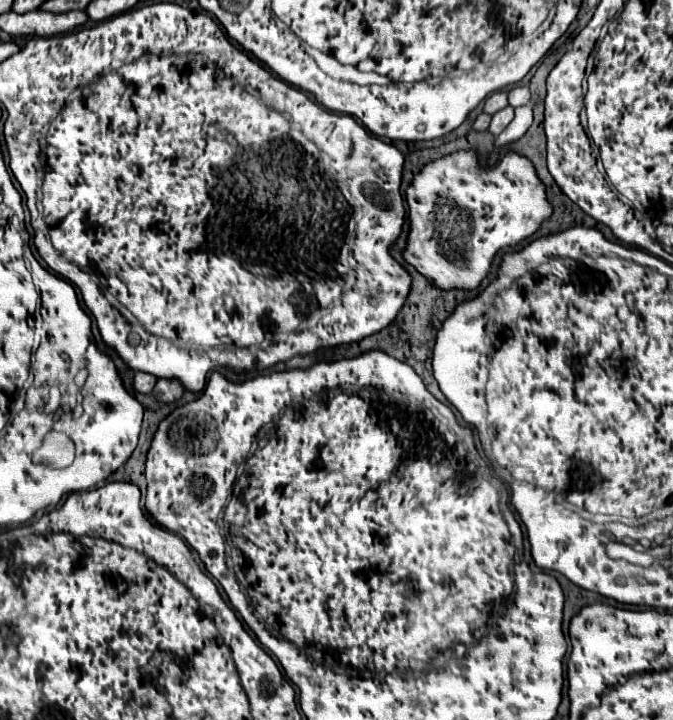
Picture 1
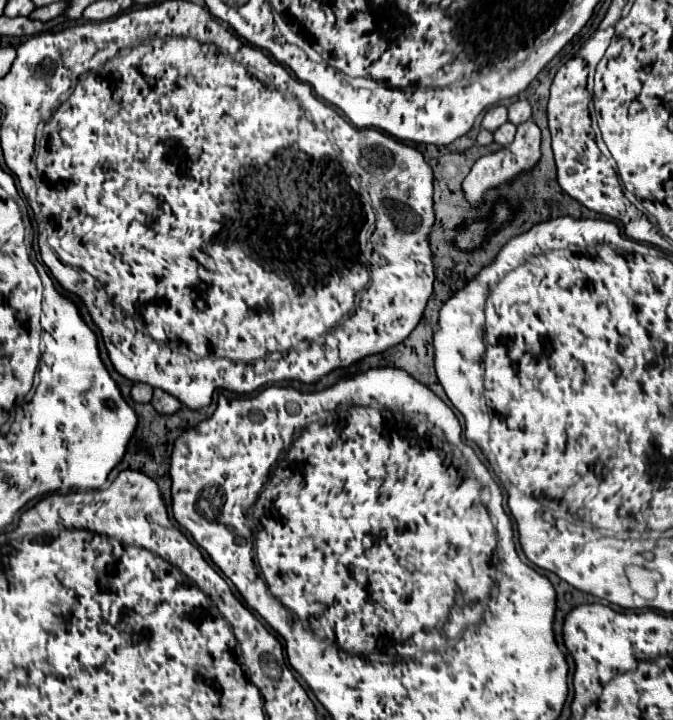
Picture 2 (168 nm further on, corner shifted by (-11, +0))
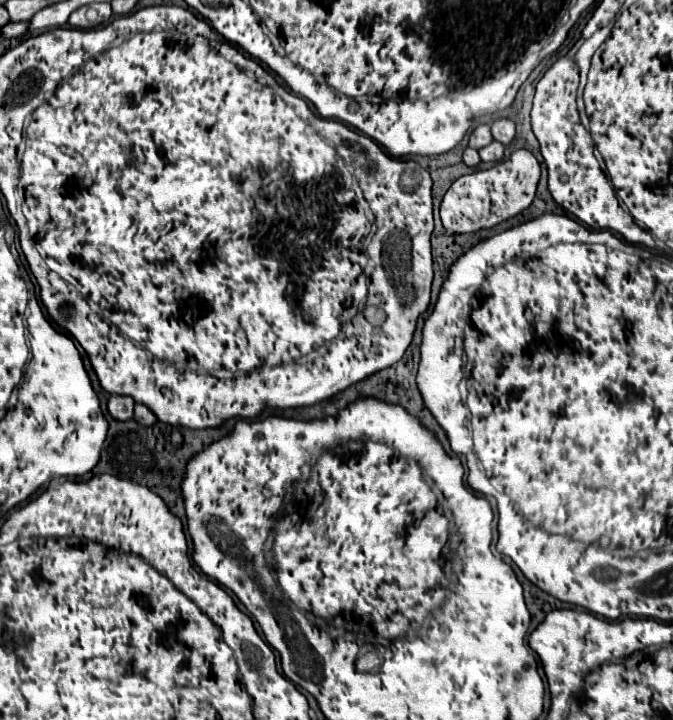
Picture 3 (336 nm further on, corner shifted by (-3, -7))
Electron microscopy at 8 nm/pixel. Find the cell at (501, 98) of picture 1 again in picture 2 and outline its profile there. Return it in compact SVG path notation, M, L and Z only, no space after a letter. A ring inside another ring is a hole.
M496 105L496 107L490 107L482 119L482 129L488 129L488 131L496 131L500 125L506 123L506 117L508 117L508 109L504 105Z

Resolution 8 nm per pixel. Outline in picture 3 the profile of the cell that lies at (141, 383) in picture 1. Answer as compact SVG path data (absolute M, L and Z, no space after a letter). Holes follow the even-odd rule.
M114 394L108 400L108 412L118 420L130 420L134 406L136 406L136 402L130 396L116 396Z

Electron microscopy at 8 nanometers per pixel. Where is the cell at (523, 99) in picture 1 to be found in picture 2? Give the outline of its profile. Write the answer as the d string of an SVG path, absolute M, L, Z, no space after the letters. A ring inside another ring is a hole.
M526 99L516 101L508 107L508 121L514 125L520 125L520 123L528 121L530 117L532 117L532 109L530 109L530 103Z

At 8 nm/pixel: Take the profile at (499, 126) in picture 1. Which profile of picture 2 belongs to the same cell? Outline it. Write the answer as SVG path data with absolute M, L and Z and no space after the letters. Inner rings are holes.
M504 123L500 129L494 131L494 141L498 145L508 145L508 143L512 143L514 135L516 135L516 127L512 123Z

